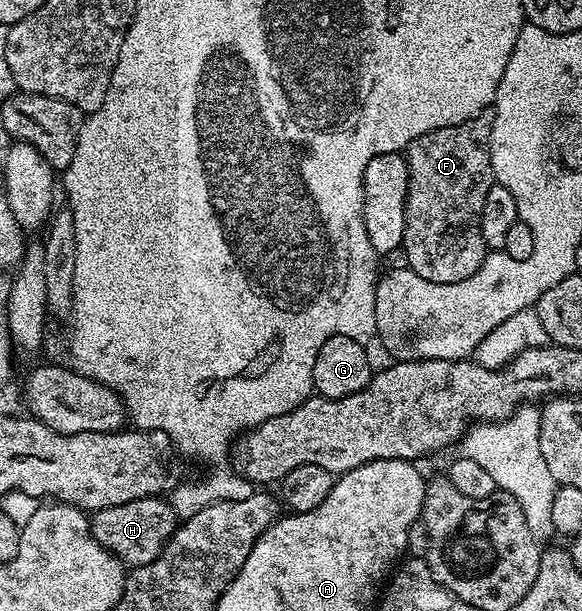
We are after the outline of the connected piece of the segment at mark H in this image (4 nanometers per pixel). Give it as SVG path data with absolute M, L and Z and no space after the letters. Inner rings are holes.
M143 496L122 506L103 508L91 513L92 537L107 552L120 559L129 569L141 568L160 556L171 536L176 533L178 517L171 503L160 496Z

